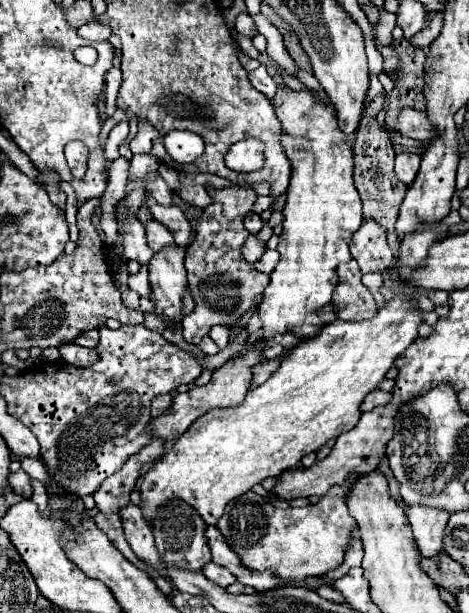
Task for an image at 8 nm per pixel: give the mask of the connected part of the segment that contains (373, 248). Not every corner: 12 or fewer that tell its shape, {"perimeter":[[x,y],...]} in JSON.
{"perimeter":[[364,222],[350,250],[362,272],[393,266],[386,230]]}

